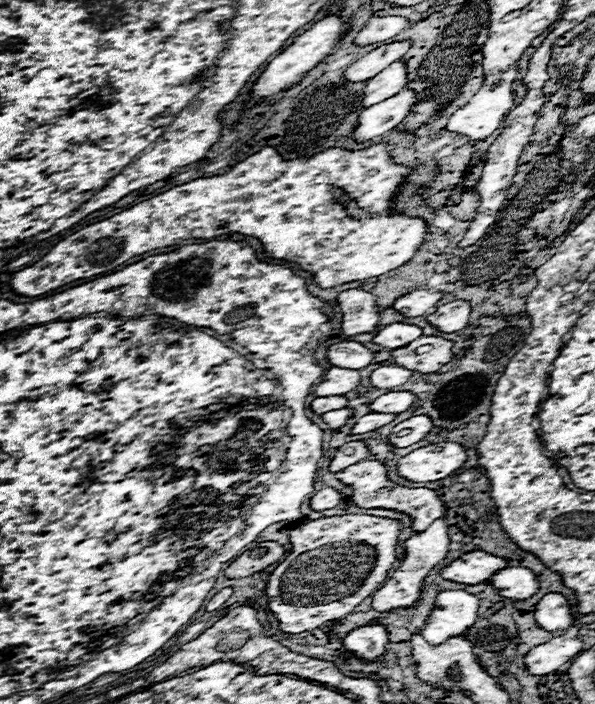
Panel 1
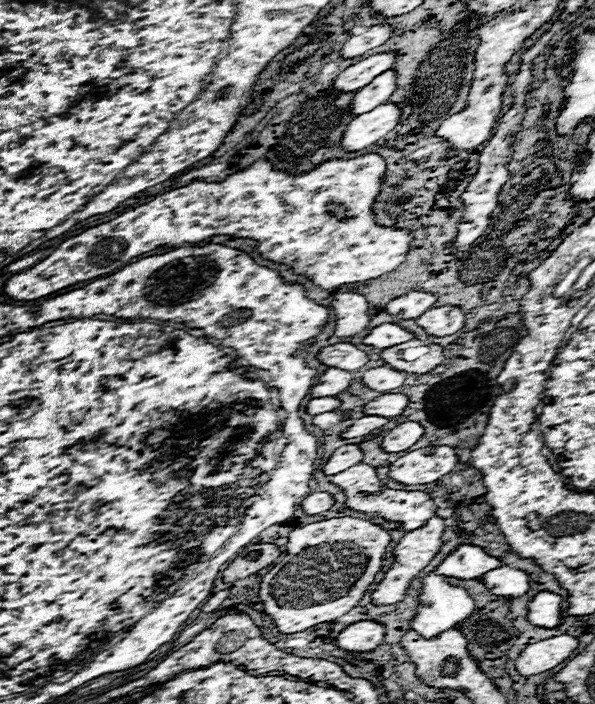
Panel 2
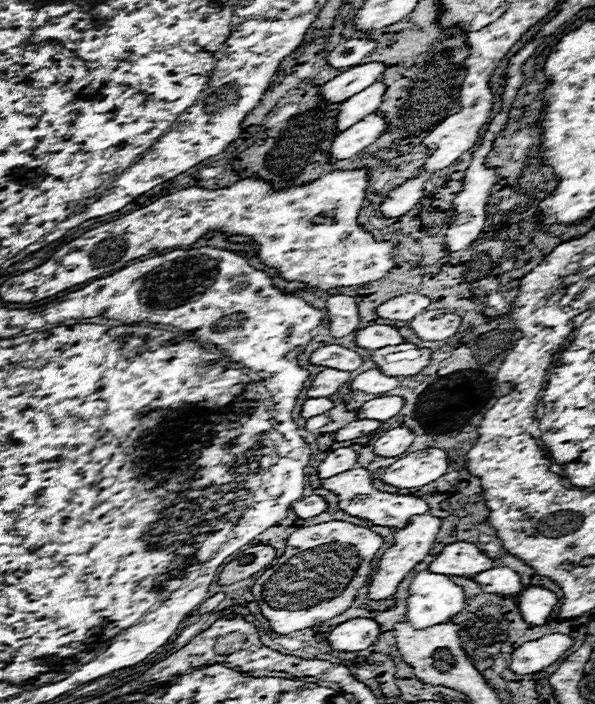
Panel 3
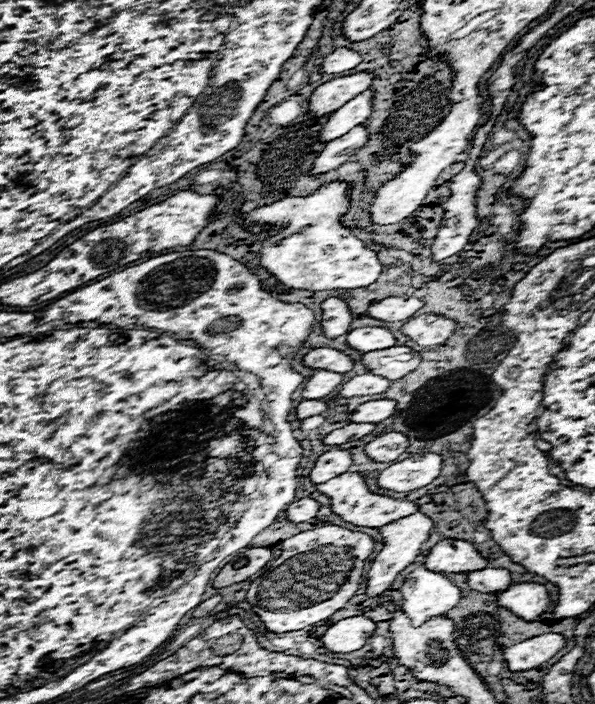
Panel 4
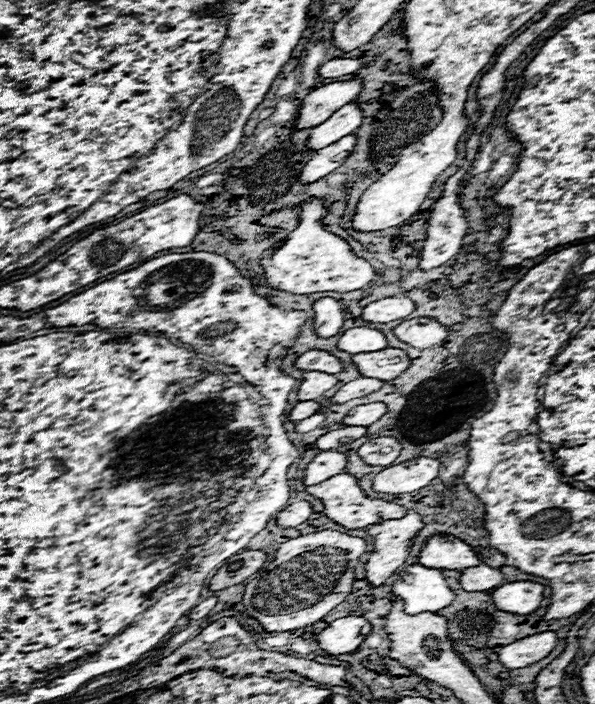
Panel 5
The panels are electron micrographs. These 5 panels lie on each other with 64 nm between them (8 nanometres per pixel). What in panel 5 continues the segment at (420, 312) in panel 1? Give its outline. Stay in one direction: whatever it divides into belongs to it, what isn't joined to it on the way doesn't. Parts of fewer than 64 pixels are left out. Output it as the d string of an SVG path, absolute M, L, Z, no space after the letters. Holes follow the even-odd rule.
M390 296L390 298L382 298L382 300L368 304L362 310L362 320L384 324L384 322L392 322L392 320L404 320L414 310L416 310L416 304L410 298Z

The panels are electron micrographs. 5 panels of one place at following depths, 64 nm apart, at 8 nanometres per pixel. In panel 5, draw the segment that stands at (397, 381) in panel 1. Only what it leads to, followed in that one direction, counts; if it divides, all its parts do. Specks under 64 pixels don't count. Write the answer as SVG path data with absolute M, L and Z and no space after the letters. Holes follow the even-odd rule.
M360 376L358 380L352 380L348 384L344 384L330 400L332 402L348 402L348 400L354 400L354 398L362 398L362 396L368 396L376 390L380 390L384 386L382 380L378 378L366 378L366 376Z

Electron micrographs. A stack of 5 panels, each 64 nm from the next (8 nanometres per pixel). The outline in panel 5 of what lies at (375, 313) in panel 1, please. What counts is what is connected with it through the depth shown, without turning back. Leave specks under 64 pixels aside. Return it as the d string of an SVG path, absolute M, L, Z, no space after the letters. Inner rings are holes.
M322 298L314 304L314 330L322 338L332 338L340 334L340 328L344 326L346 312L342 310L340 300L334 298Z

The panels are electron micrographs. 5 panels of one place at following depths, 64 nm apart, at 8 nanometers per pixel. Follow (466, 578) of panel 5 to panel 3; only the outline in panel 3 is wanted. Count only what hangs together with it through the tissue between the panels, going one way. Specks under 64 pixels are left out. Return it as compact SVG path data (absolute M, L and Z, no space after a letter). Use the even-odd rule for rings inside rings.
M498 566L486 572L480 572L474 576L474 580L480 584L484 592L498 594L498 596L514 596L516 592L520 594L524 590L524 584L520 582L518 572L514 572L508 566Z

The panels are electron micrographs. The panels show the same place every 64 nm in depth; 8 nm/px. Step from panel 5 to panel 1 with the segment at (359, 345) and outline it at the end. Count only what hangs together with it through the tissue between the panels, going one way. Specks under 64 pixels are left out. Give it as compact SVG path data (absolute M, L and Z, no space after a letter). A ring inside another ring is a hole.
M394 322L394 324L388 324L388 326L380 328L378 334L374 336L374 342L388 348L388 350L396 350L396 348L402 348L404 344L410 344L412 340L416 340L420 336L422 336L420 326Z

